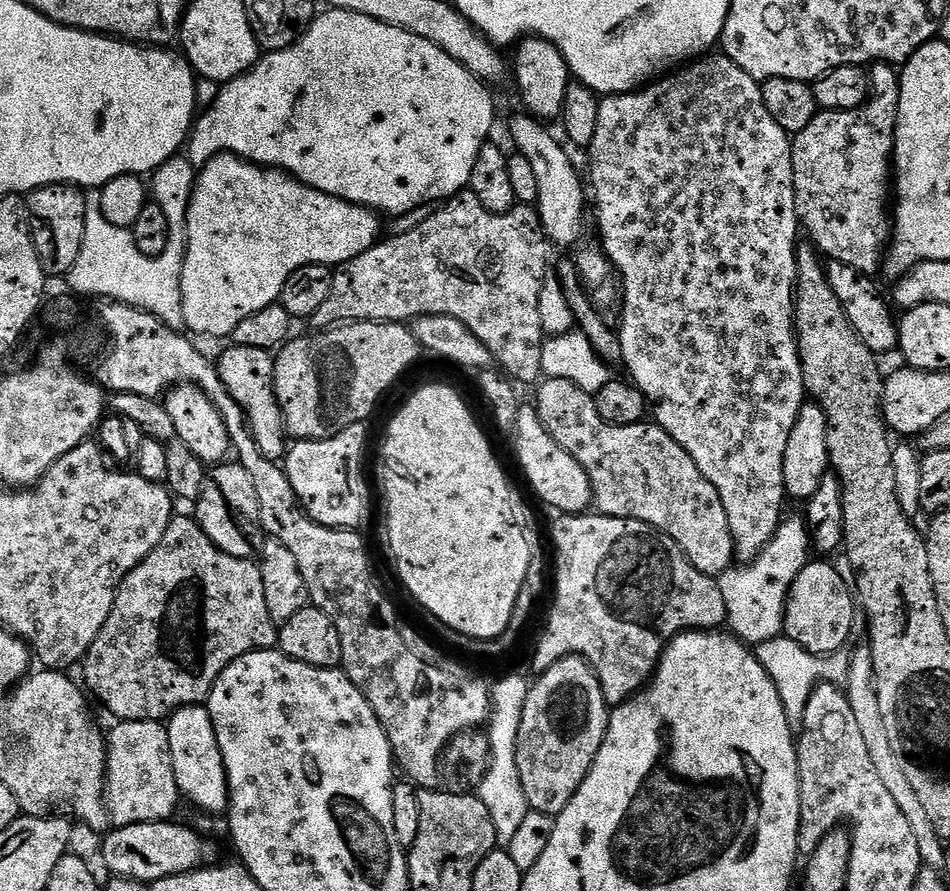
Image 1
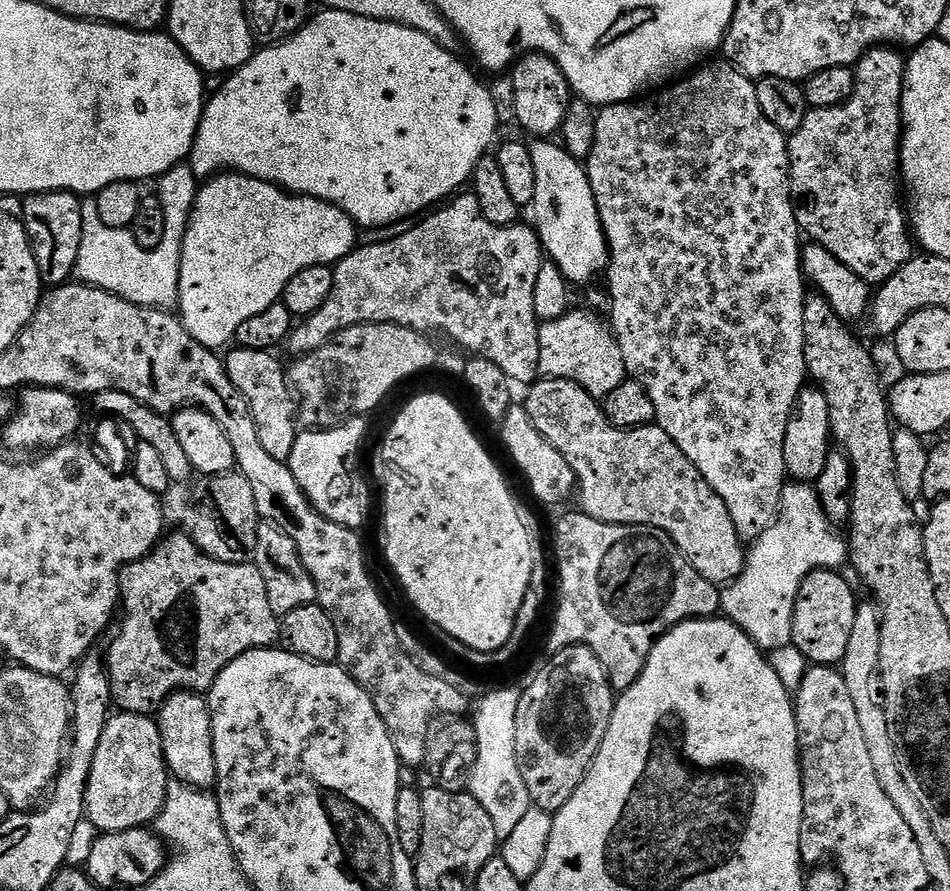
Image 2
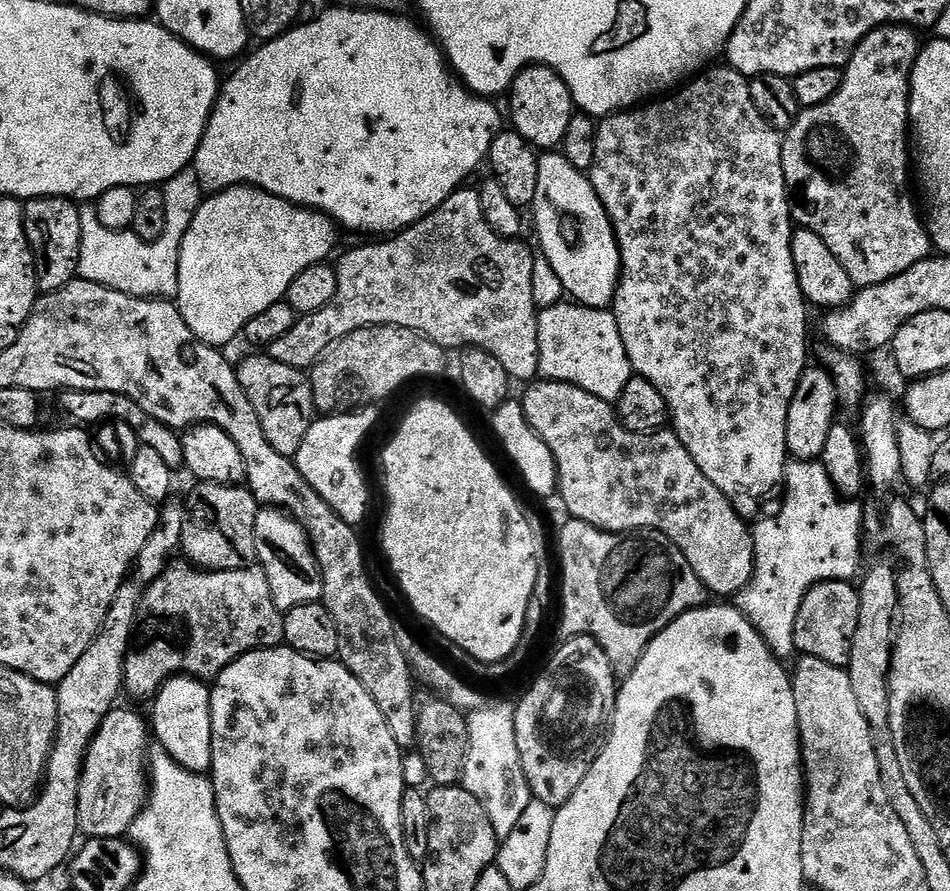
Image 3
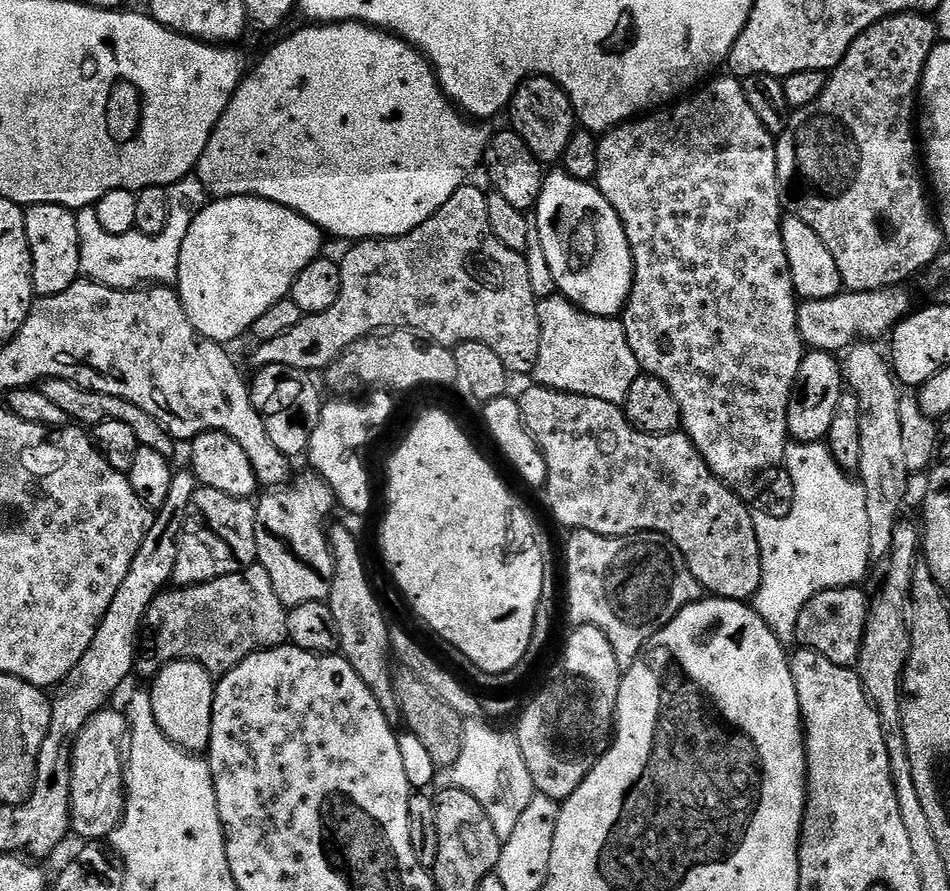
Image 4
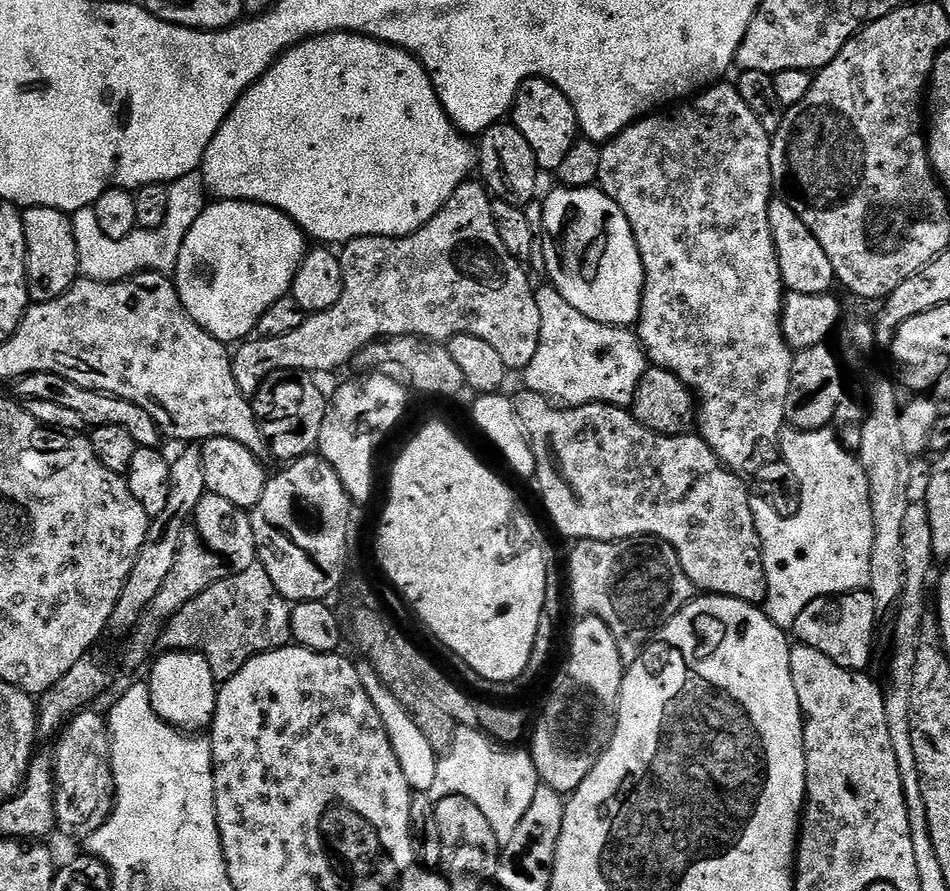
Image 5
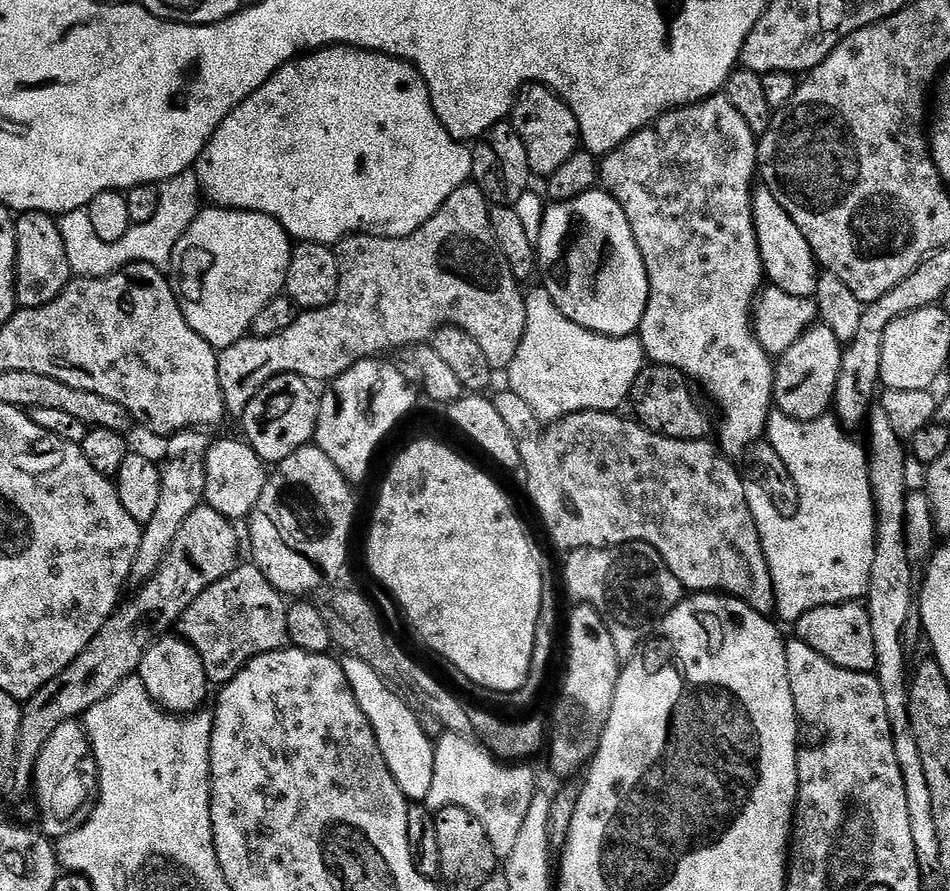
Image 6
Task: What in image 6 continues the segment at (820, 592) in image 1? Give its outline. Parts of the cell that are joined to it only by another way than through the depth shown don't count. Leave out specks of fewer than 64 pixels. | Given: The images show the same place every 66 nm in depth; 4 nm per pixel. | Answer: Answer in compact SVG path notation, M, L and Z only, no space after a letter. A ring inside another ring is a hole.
M863 603L814 606L814 610L806 610L806 614L794 622L794 628L795 639L806 642L810 650L818 650L818 654L834 662L834 666L842 666L842 670L875 673L874 629L870 626L870 614Z

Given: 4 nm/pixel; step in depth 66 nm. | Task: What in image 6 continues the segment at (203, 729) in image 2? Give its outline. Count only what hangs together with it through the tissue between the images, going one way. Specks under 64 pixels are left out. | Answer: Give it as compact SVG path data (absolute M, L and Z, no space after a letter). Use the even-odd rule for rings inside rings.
M165 634L149 646L140 663L139 678L150 698L166 712L191 714L205 707L210 681L204 669L204 659L194 646L176 634Z

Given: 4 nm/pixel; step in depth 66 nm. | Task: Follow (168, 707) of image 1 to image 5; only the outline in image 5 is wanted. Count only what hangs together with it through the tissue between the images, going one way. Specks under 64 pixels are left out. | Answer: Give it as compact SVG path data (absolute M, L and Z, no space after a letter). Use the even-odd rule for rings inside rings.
M257 566L250 570L242 570L242 574L234 574L210 586L210 590L202 590L198 598L186 602L186 606L182 606L182 610L174 613L164 625L160 644L173 652L201 652L206 662L210 662L210 670L216 681L223 682L238 674L238 670L242 670L242 666L246 666L246 662L250 662L252 656L272 652L275 648L289 647L292 640L291 613L292 604L284 599L274 582L270 582L270 574L266 574L264 568Z

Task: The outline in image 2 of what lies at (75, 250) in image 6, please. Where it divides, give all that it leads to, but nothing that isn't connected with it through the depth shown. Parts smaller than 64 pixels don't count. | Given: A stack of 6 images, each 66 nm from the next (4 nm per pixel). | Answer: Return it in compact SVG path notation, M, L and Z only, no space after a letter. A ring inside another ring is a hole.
M187 163L177 164L165 176L159 177L158 195L166 214L166 234L157 248L138 246L131 230L111 228L98 218L95 199L82 203L82 246L78 246L75 279L82 284L106 290L126 302L147 308L172 310L180 303L180 263L182 246L192 207L198 191L198 177Z

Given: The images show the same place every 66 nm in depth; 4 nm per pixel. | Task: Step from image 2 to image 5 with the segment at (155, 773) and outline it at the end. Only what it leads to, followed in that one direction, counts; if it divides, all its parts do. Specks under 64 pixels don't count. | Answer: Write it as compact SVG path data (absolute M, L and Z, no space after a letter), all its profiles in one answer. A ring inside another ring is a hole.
M96 710L76 713L59 733L54 747L56 778L56 826L59 835L87 838L108 820L112 812L114 789L112 764L108 761L108 725Z

